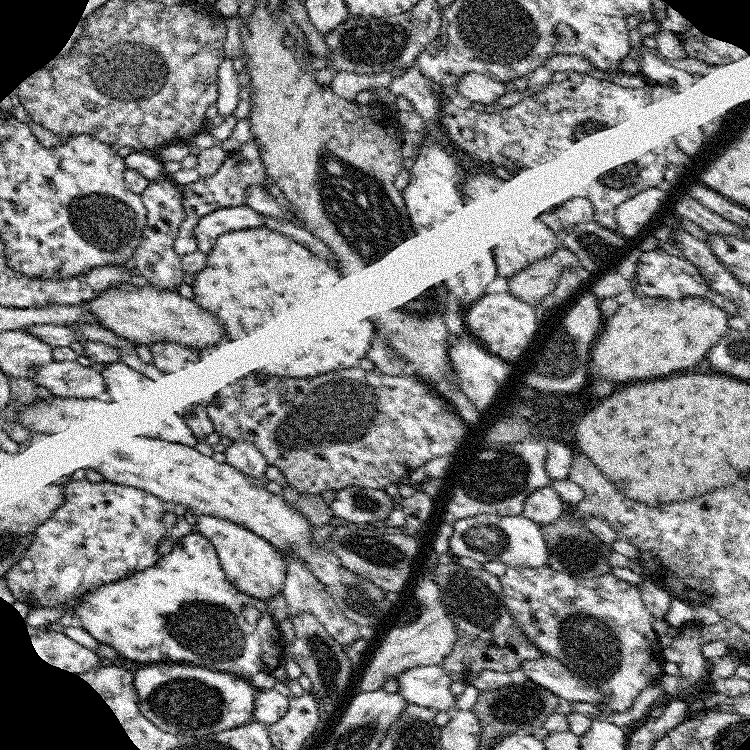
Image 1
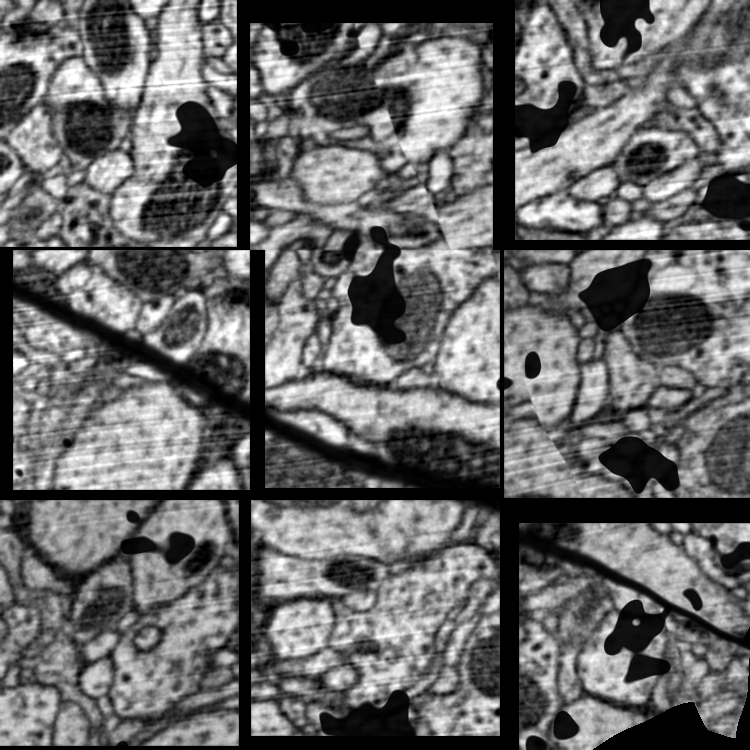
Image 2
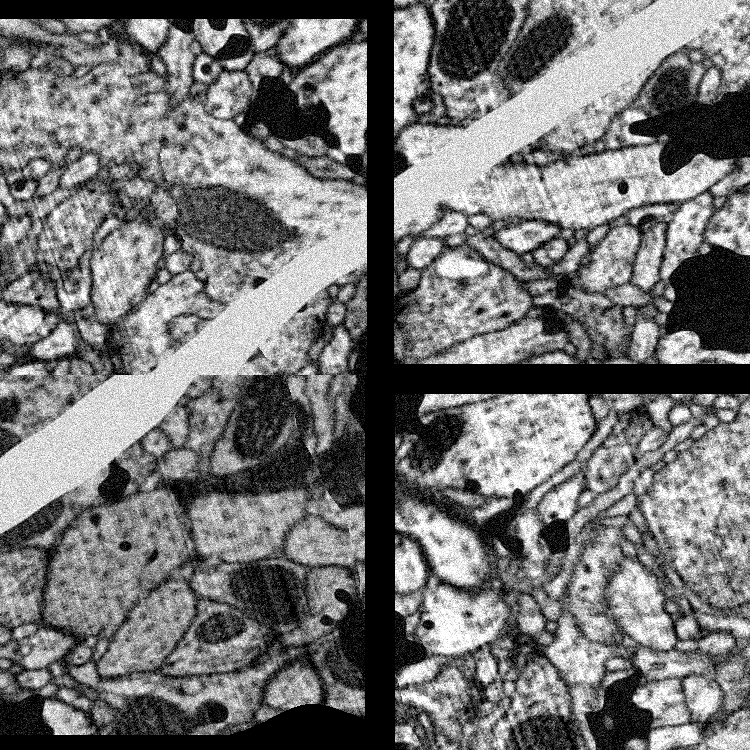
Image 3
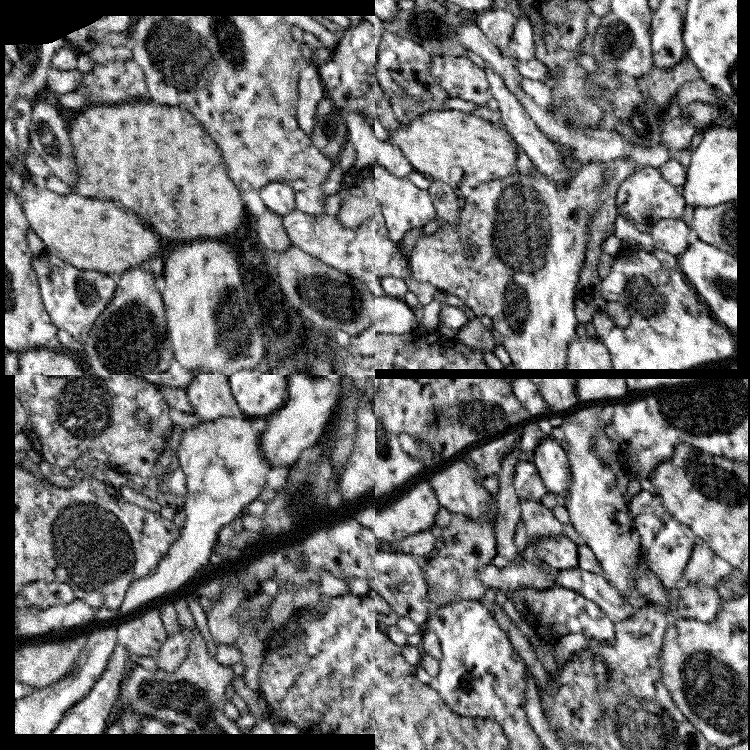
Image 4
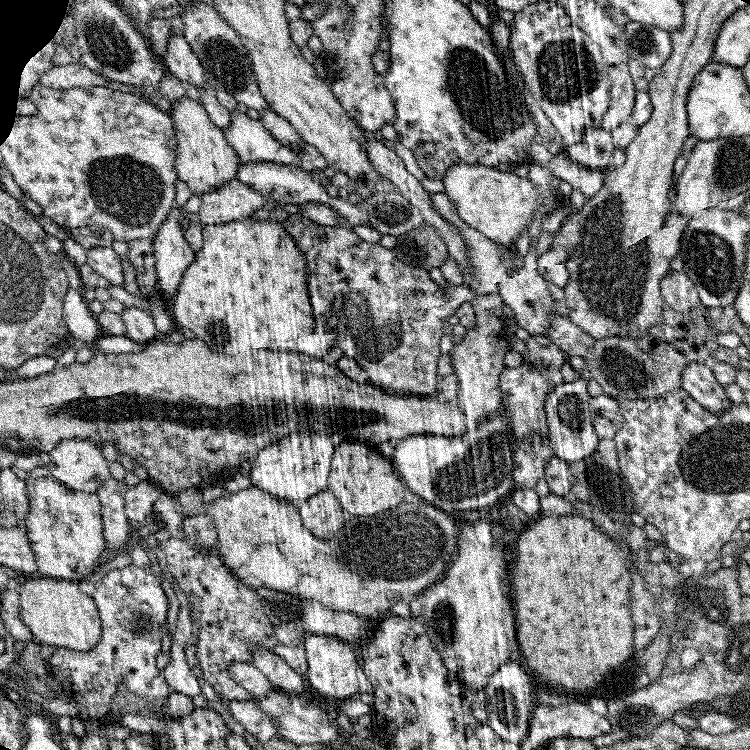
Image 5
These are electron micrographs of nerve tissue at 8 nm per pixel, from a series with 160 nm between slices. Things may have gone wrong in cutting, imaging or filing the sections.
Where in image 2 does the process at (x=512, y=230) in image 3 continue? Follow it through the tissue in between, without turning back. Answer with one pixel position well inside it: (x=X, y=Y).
(x=558, y=210)

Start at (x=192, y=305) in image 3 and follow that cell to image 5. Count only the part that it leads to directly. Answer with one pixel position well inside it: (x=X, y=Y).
(x=525, y=289)

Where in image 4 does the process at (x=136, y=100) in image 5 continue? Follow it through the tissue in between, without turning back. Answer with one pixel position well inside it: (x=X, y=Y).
(x=481, y=672)

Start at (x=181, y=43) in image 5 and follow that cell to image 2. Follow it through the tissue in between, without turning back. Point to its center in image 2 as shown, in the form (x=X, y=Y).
(x=681, y=178)

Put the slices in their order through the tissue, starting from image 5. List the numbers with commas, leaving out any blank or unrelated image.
5, 2, 1, 4, 3

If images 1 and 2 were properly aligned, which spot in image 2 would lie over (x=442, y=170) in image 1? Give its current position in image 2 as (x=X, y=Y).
(x=453, y=508)

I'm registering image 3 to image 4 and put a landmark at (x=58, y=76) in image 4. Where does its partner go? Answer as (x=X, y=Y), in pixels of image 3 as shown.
(x=3, y=623)

